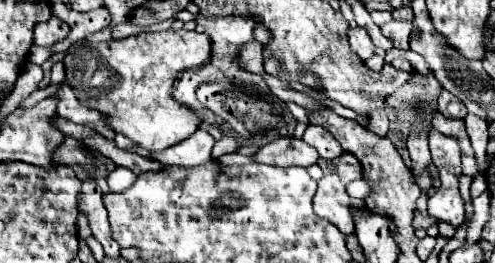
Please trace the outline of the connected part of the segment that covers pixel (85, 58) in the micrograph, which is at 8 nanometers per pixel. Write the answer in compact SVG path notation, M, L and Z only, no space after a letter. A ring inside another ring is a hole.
M188 30L142 32L122 40L108 42L76 42L66 50L62 60L66 82L78 100L90 108L104 112L114 132L122 132L150 152L166 150L194 134L200 120L184 104L170 96L172 82L184 68L202 66L210 58L210 38ZM100 68L108 72L98 74Z

